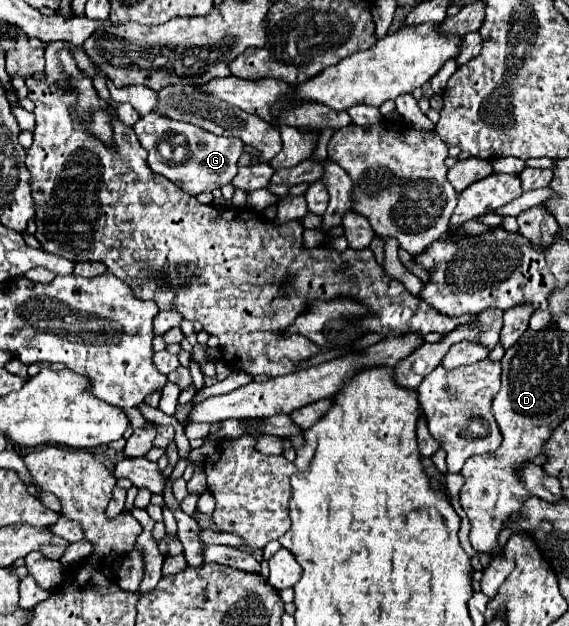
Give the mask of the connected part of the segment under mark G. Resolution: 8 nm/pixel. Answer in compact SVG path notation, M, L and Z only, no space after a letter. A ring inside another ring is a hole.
M150 113L138 119L134 133L140 145L148 151L148 165L154 173L164 175L190 195L212 191L230 183L238 173L238 159L244 153L244 143L236 137L218 137L198 125L174 121L160 113Z

